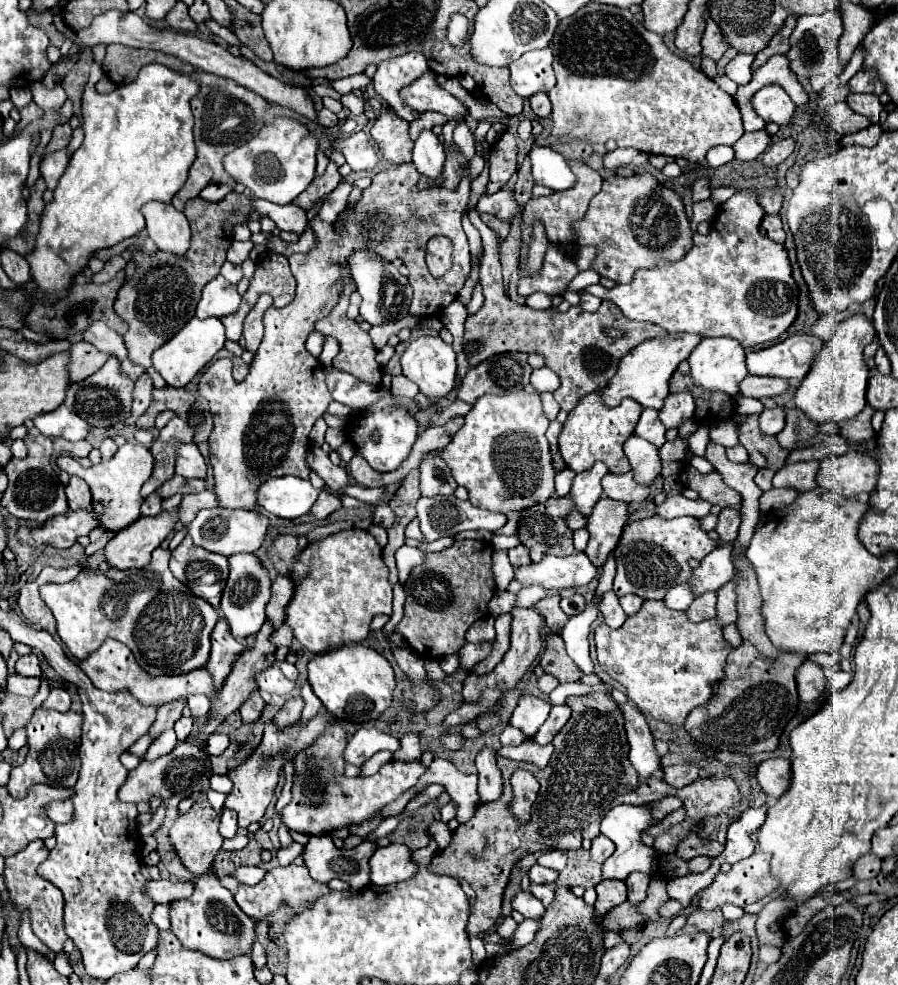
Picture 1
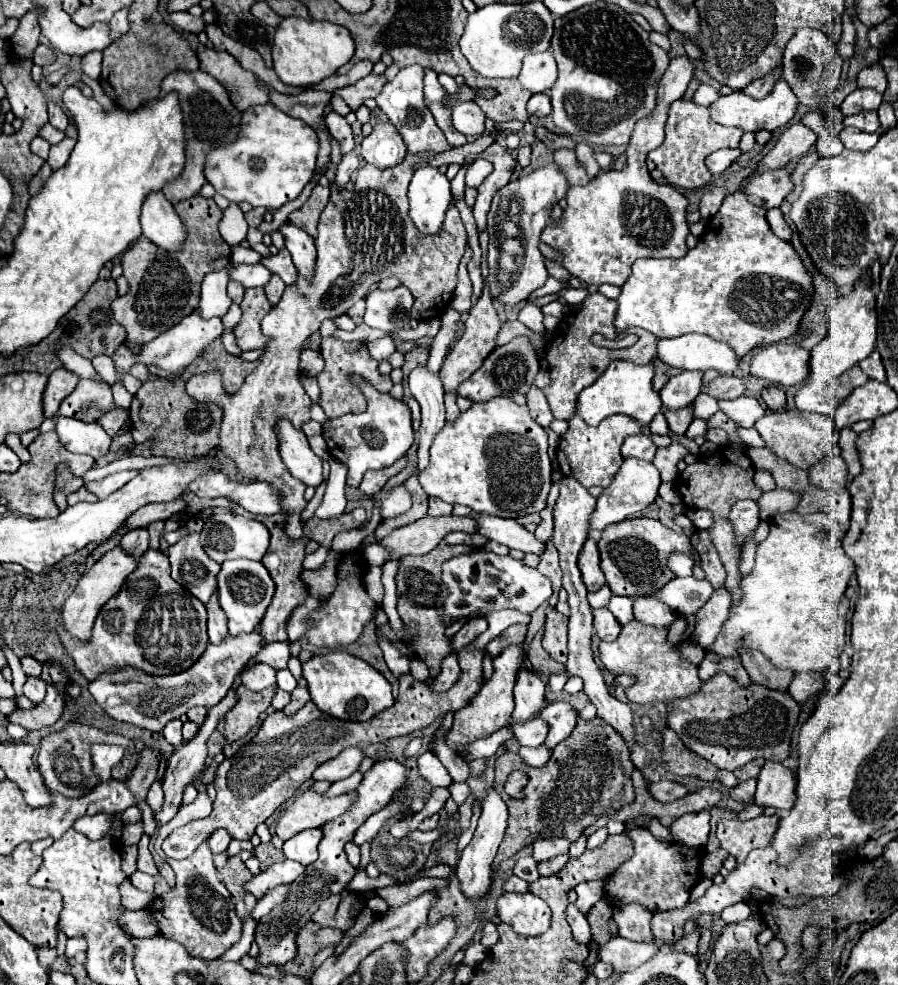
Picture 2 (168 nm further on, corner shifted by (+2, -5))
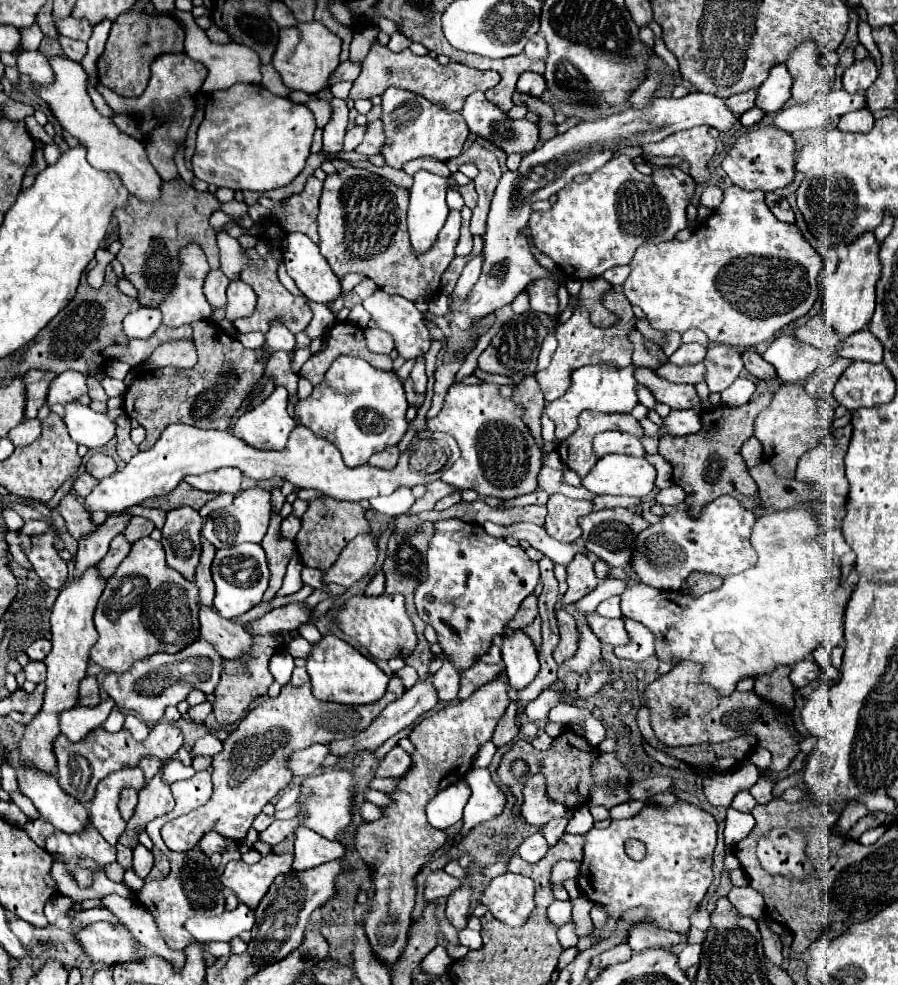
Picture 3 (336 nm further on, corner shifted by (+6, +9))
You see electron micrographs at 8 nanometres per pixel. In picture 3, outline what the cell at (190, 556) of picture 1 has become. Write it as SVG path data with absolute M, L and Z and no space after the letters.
M190 506L170 510L162 528L166 562L186 580L194 580L194 570L200 560L200 528L202 518Z

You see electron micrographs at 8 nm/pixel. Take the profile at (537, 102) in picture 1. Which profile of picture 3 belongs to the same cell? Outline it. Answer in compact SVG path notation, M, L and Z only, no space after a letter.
M536 72L520 74L518 84L516 84L516 90L522 92L522 94L530 94L530 96L542 96L544 90L546 90L544 76L542 74L536 74Z

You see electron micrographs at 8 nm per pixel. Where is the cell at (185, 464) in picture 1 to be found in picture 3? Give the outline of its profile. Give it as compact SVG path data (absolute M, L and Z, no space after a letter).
M220 468L216 472L208 472L208 474L202 474L202 476L188 476L184 480L196 490L216 492L216 494L220 494L220 492L238 494L242 474L240 474L238 468Z

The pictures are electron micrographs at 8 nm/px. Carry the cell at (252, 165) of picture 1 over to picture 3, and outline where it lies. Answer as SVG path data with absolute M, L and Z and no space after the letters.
M236 84L230 86L228 90L216 90L208 96L204 120L198 128L196 152L192 156L192 172L198 180L204 180L218 188L226 186L232 190L256 190L256 192L282 188L290 184L304 170L314 130L316 130L314 116L304 104L280 98L260 84Z

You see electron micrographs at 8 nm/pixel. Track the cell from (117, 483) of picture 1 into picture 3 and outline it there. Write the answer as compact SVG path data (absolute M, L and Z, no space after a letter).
M96 452L96 454L92 454L92 456L88 458L88 462L86 462L86 472L92 474L94 478L102 480L102 478L112 476L112 474L116 472L116 462L114 462L110 456Z

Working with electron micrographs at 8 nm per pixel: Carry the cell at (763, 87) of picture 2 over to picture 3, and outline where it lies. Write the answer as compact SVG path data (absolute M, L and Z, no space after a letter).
M748 90L744 94L736 94L736 96L728 98L728 108L738 118L738 116L742 116L746 110L750 110L754 106L754 98L756 98L756 90Z

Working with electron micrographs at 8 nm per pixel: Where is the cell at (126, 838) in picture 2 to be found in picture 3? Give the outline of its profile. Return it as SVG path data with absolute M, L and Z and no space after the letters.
M160 772L156 778L152 778L146 788L138 794L138 806L134 810L134 816L128 820L128 826L124 834L120 836L120 844L128 848L138 846L138 834L146 830L146 824L152 822L158 816L164 816L174 806L174 798L170 794L170 786L162 782Z

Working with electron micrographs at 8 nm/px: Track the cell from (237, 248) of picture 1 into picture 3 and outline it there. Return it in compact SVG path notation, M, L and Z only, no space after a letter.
M212 270L204 282L204 296L212 310L218 310L226 304L226 288L230 280L222 274L222 270Z

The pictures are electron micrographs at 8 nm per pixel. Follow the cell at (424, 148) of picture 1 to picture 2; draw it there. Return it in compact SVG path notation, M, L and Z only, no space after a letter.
M426 164L414 170L414 178L408 188L410 216L420 232L436 234L442 226L444 214L452 202L450 180L438 168Z

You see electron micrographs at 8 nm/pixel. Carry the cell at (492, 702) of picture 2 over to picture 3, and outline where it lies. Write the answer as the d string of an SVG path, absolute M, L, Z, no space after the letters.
M502 680L490 682L476 690L470 698L448 704L440 712L424 718L410 732L410 742L414 746L412 770L396 778L396 790L386 792L392 800L390 806L380 808L382 818L376 822L362 822L356 832L356 850L360 858L372 868L374 896L370 910L364 918L364 928L372 950L390 966L400 958L408 942L408 930L412 924L412 910L416 900L416 876L420 868L430 860L432 852L446 844L446 832L433 828L424 814L426 802L440 788L462 780L472 768L472 760L478 748L492 740L492 732L508 708L506 684Z

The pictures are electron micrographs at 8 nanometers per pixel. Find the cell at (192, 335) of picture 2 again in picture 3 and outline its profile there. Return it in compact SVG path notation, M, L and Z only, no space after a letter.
M188 244L180 250L180 270L176 272L174 288L170 290L168 298L164 298L164 302L160 302L160 310L164 314L162 322L166 326L174 328L174 326L182 326L182 324L192 324L192 322L208 318L212 314L212 308L210 308L210 304L206 302L206 298L202 294L202 286L204 286L204 280L206 280L208 272L210 272L210 266L208 266L206 256L200 250L200 246Z

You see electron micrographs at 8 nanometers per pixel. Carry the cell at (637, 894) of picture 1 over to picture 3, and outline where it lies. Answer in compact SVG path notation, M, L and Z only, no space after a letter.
M636 926L628 938L628 944L634 952L642 952L648 948L672 948L674 944L686 942L684 934L678 932L664 932L664 930L654 930L652 926Z

